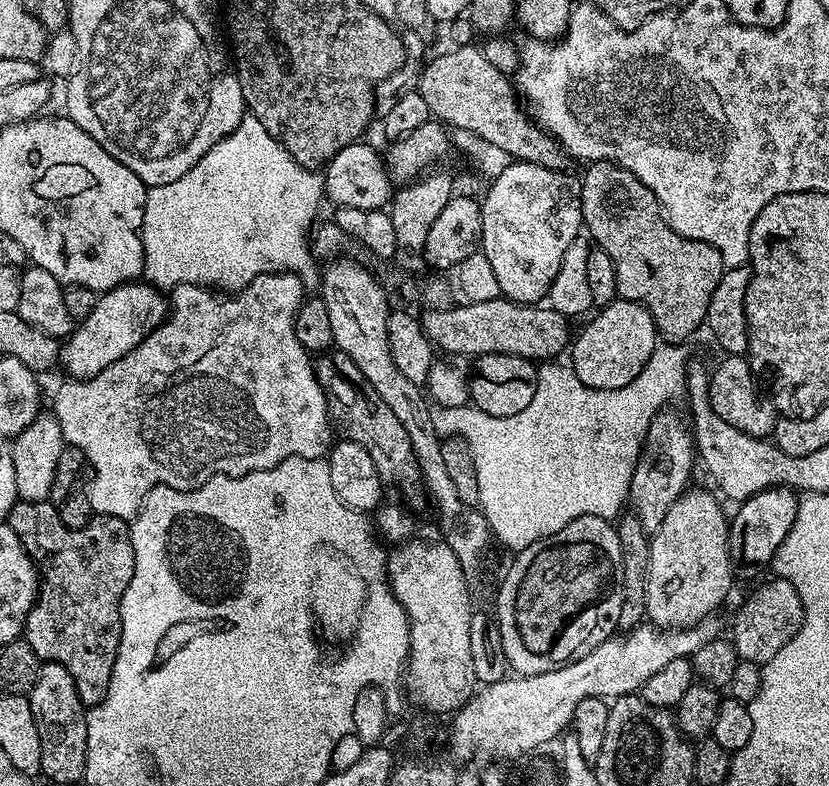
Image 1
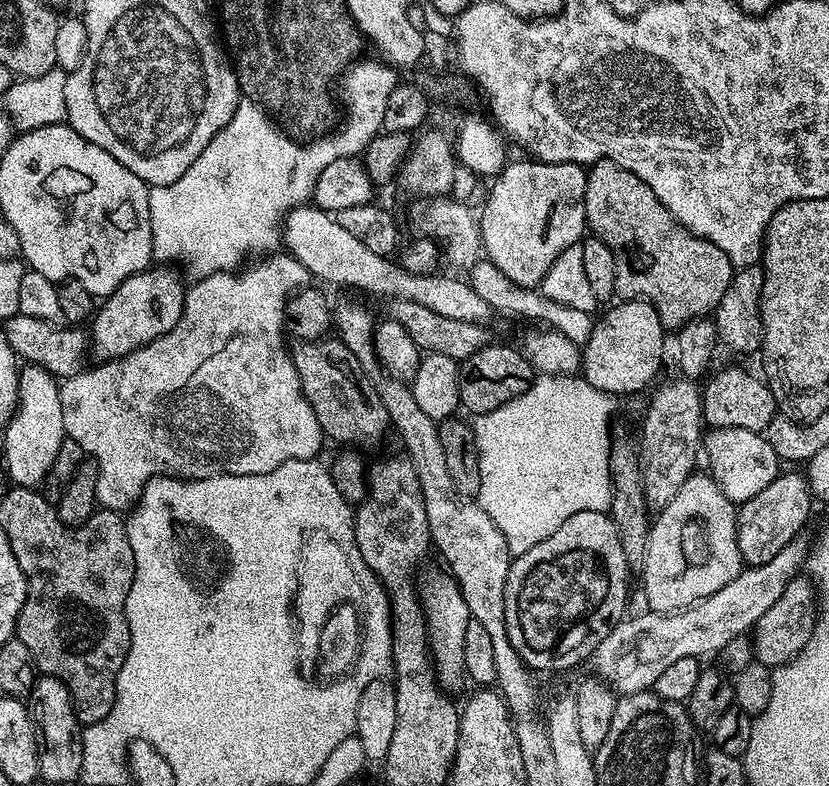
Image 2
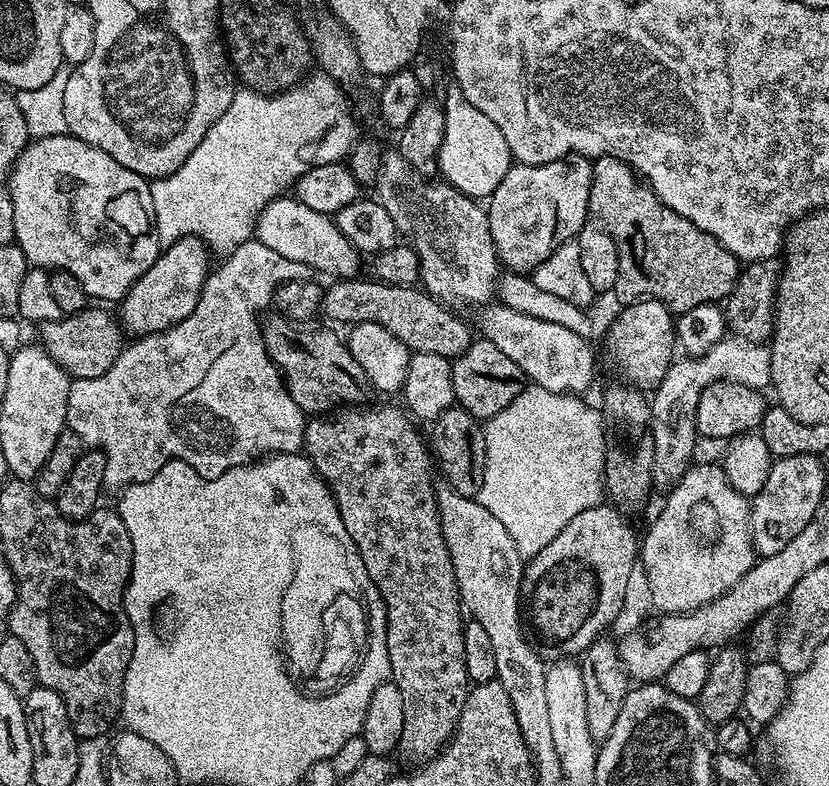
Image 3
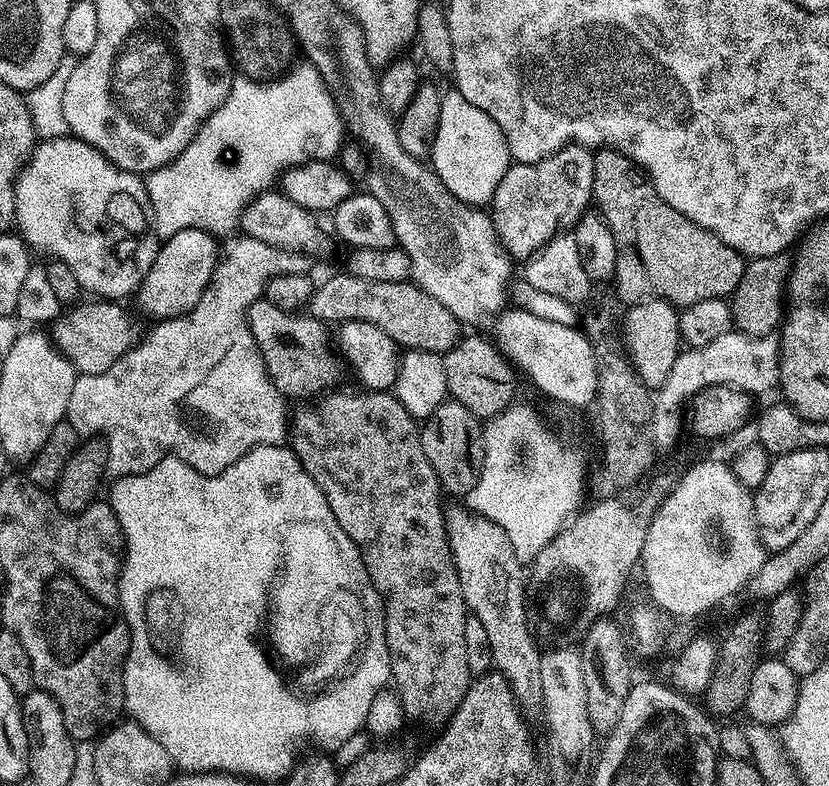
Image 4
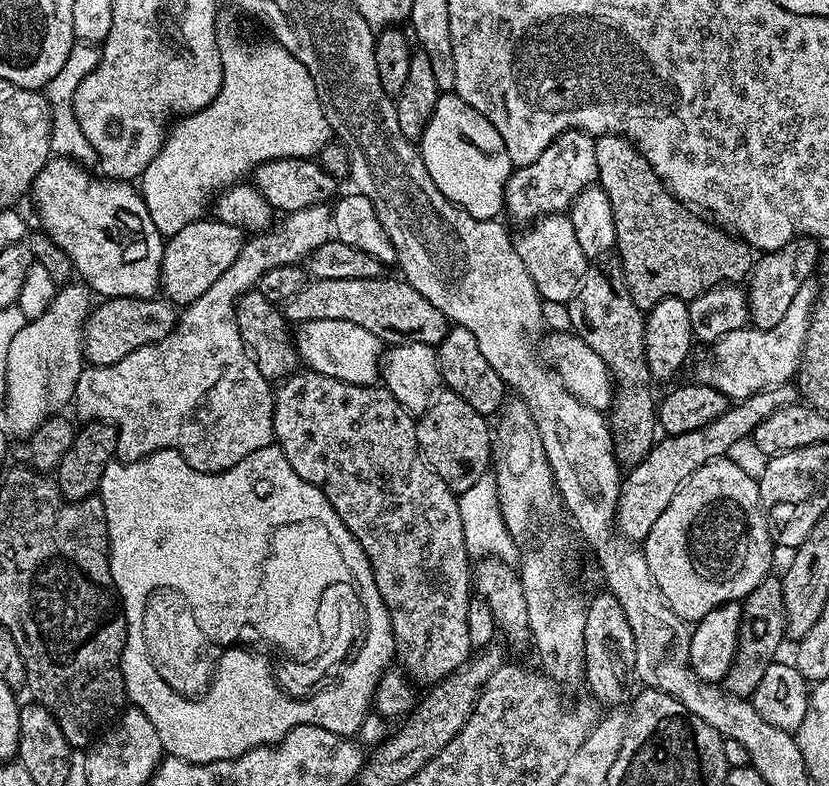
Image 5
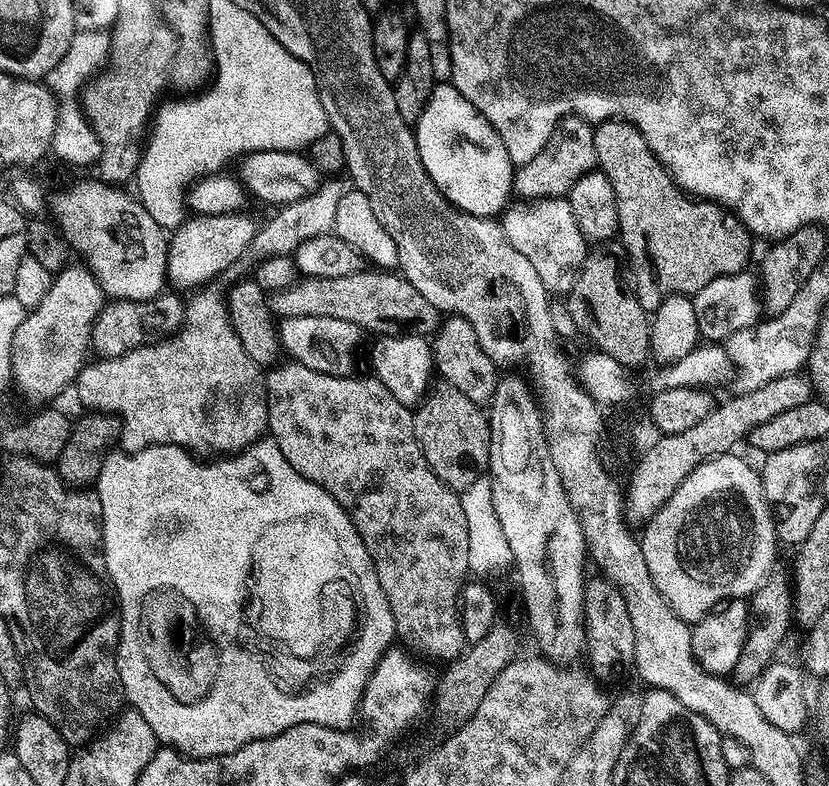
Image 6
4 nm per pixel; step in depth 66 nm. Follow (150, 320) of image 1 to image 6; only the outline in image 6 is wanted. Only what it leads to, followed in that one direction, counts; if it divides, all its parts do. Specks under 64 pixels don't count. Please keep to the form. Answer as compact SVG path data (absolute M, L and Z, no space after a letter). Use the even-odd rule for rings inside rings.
M244 210L232 213L222 213L218 216L193 215L185 219L179 228L171 233L168 242L168 280L176 283L180 288L196 288L215 276L220 276L231 264L236 264L251 249L258 233L258 224L255 224Z

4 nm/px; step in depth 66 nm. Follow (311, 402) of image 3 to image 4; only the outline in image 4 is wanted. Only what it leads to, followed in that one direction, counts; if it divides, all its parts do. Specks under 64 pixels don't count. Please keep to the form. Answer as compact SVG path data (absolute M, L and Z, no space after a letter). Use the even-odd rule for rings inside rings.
M258 299L248 311L248 329L260 351L262 362L268 371L268 377L274 382L280 395L285 398L316 398L322 390L333 387L336 380L336 364L327 356L326 342L330 340L324 331L326 325L307 314L297 314L278 310L270 302Z

